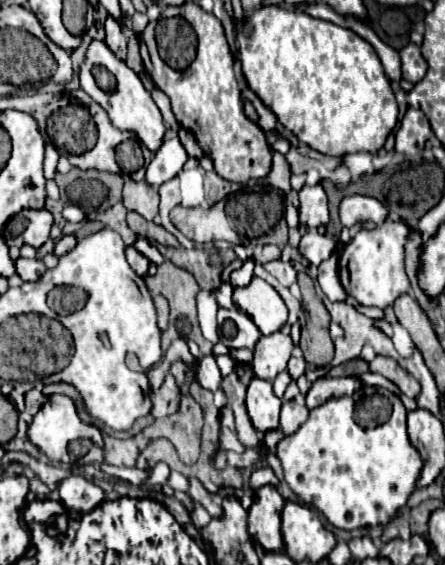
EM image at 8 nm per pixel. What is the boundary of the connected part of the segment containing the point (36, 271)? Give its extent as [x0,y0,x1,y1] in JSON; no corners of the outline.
[16,257,46,281]

